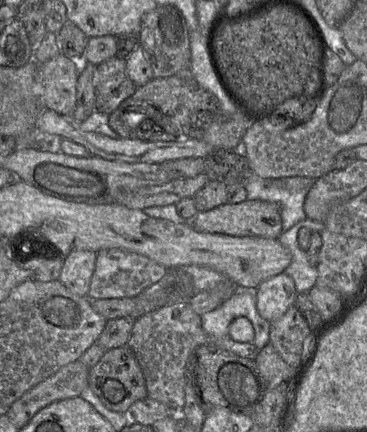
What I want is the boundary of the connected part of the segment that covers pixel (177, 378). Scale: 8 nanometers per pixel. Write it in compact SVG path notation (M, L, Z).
M186 302L161 307L136 319L127 346L141 365L148 397L160 401L176 412L185 405L187 363L201 345L215 345L238 356L255 358L259 349L254 343L237 342L230 337L210 337L202 325L202 318Z

